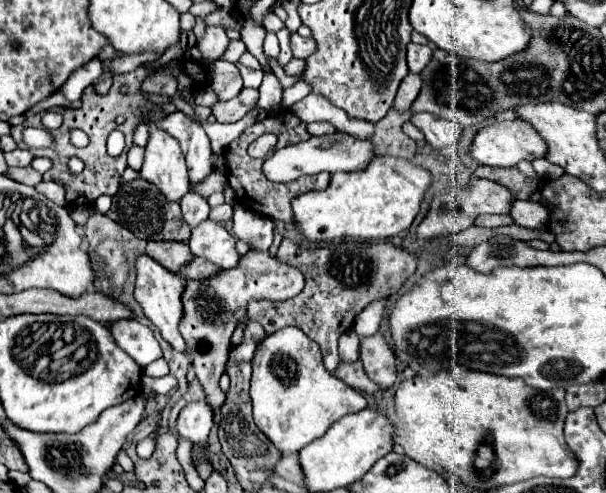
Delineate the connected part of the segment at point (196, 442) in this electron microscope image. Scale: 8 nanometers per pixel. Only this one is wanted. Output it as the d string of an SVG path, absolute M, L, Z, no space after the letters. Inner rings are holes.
M192 402L188 404L178 420L176 420L176 432L180 438L186 438L192 442L192 446L198 446L200 448L200 456L202 456L202 462L204 464L210 464L210 458L208 458L208 436L210 436L210 430L212 430L214 422L212 422L212 408L204 402Z

